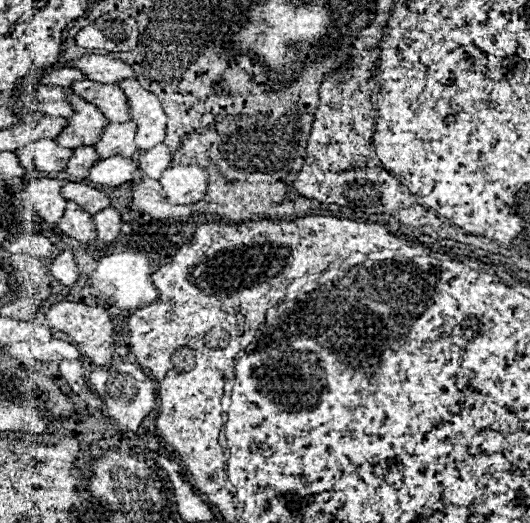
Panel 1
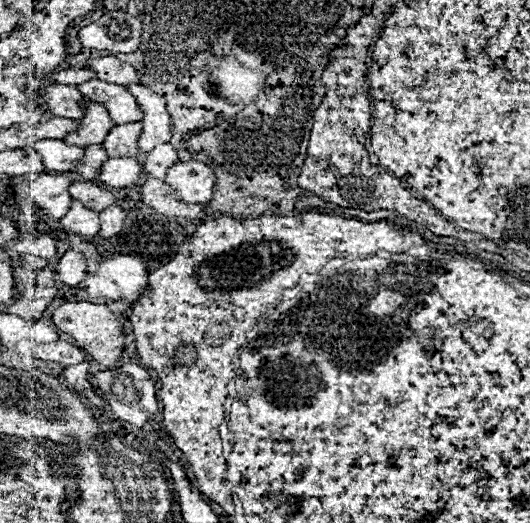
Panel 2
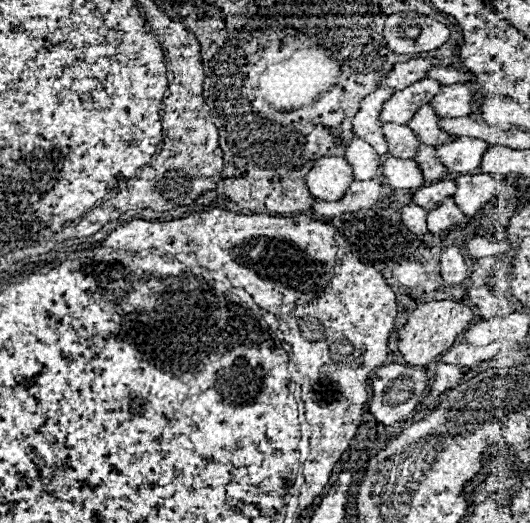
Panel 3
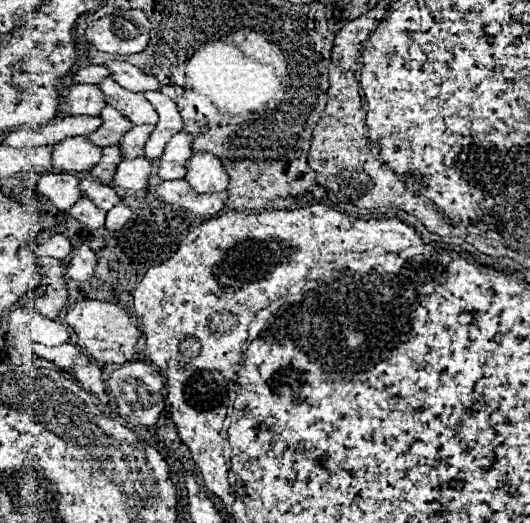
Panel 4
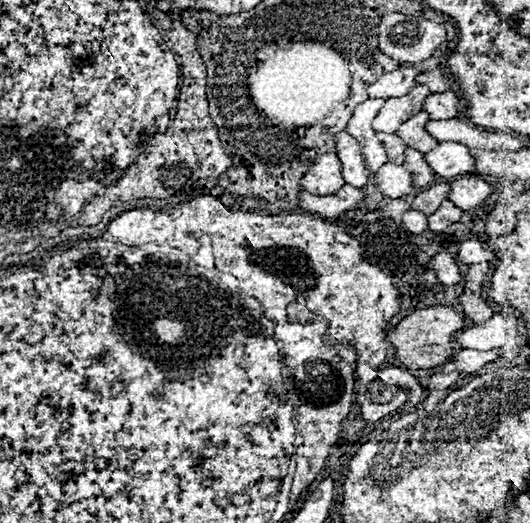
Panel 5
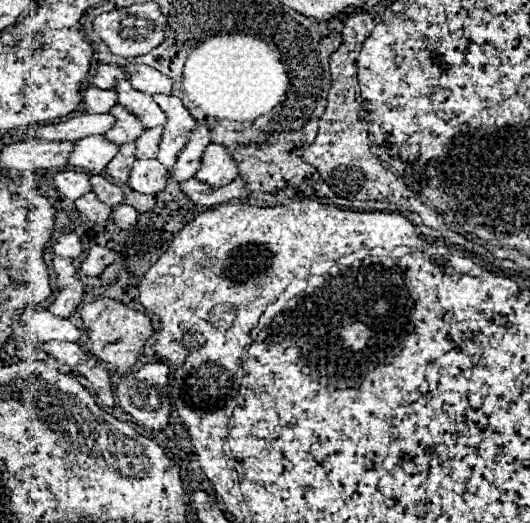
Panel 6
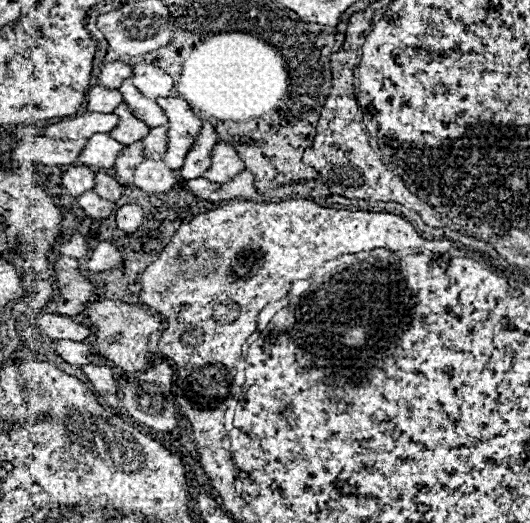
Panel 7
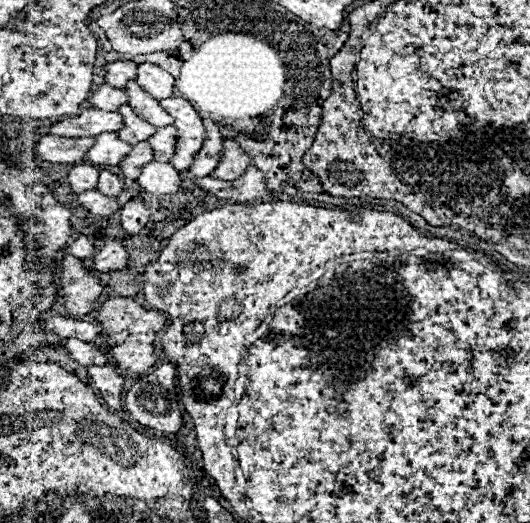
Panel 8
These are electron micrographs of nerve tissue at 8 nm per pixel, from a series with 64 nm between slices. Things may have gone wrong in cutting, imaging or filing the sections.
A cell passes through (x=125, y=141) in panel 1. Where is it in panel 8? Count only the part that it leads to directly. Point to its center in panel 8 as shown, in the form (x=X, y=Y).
(x=164, y=142)

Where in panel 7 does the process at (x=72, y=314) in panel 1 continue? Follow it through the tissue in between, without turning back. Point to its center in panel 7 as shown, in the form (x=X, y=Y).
(x=122, y=331)

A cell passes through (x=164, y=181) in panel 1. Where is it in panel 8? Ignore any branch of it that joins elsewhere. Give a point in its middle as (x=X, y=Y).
(x=233, y=163)

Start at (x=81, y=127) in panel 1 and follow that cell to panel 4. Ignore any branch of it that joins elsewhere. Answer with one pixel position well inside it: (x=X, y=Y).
(x=114, y=125)

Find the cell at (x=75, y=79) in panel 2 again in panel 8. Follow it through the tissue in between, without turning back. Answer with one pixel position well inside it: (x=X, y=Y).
(x=120, y=73)

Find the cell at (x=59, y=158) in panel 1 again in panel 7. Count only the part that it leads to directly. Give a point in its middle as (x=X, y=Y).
(x=101, y=153)

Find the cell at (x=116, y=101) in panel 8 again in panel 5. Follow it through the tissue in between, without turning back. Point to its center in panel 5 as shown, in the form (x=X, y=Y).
(x=444, y=106)

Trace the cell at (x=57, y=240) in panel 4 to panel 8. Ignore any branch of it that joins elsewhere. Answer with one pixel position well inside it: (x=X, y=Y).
(x=83, y=248)

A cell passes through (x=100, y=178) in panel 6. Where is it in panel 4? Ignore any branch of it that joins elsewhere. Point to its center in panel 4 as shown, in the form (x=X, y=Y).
(x=105, y=197)

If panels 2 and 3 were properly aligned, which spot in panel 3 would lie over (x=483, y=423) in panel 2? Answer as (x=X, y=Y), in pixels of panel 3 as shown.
(x=46, y=423)

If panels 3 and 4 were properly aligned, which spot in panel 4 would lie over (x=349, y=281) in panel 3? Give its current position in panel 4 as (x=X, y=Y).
(x=180, y=281)

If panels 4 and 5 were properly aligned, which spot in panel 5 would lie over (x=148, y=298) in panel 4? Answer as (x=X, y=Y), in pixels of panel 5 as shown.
(x=386, y=304)

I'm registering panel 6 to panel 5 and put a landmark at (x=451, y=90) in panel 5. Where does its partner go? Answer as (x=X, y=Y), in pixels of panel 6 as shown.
(x=83, y=84)

